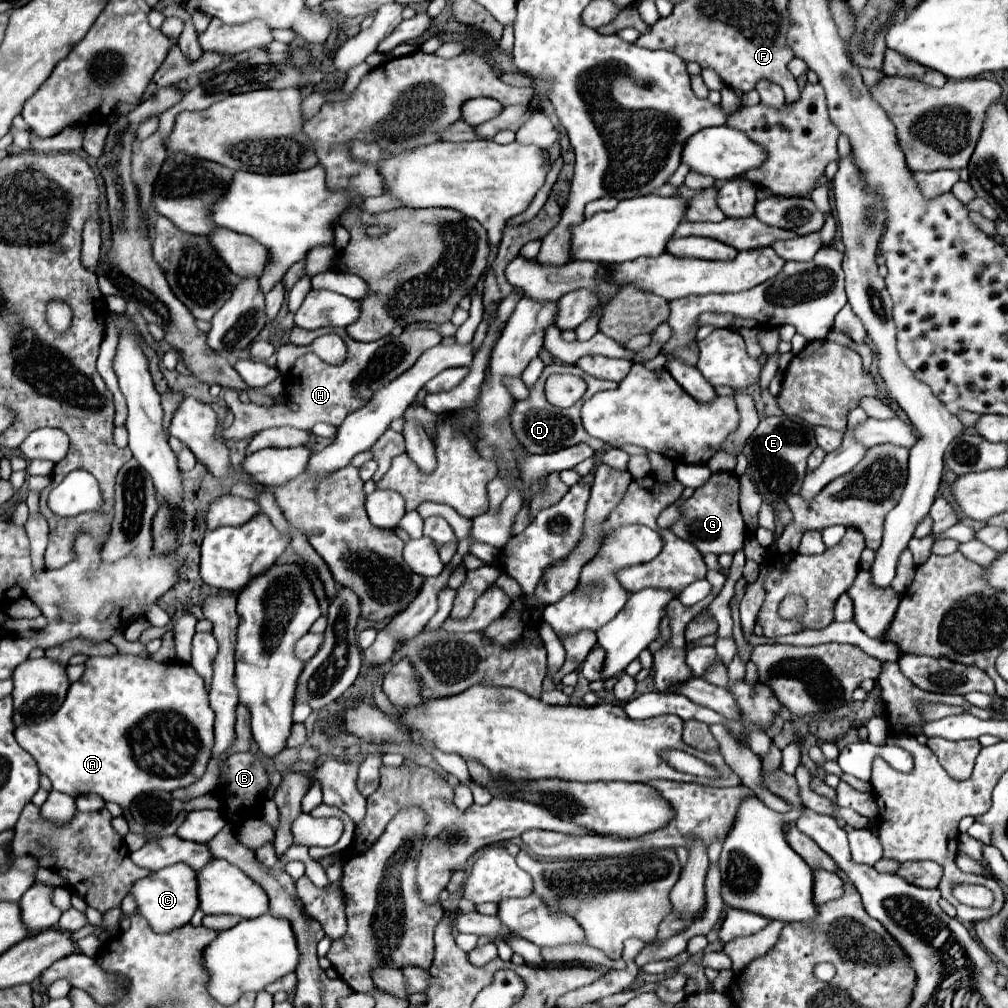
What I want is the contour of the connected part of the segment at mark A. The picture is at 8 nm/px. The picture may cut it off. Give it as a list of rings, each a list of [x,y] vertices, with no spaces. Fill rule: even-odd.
[[[114,655],[90,657],[86,661],[82,679],[70,685],[66,701],[50,717],[50,721],[38,725],[20,725],[16,729],[16,741],[36,759],[40,773],[50,777],[56,791],[70,793],[72,797],[82,793],[96,793],[102,795],[104,801],[117,803],[129,810],[130,803],[138,793],[172,793],[198,781],[212,757],[212,727],[214,711],[208,705],[204,681],[190,663],[158,663],[148,657]],[[136,755],[144,755],[144,769],[140,765],[142,759],[136,759]],[[150,769],[158,769],[158,777],[150,775]]]

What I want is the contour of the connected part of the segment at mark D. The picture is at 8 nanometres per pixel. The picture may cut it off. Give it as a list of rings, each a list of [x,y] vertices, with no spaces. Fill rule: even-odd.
[[[554,363],[554,365],[548,365],[548,367],[544,367],[544,371],[542,371],[540,379],[536,381],[536,385],[530,389],[530,397],[528,397],[526,401],[516,401],[516,405],[514,405],[512,413],[510,413],[512,429],[514,429],[518,441],[524,445],[524,449],[526,449],[528,453],[554,453],[554,451],[560,451],[560,449],[564,449],[564,447],[570,447],[570,445],[576,445],[576,443],[582,443],[582,441],[588,443],[594,451],[600,453],[600,451],[604,449],[604,443],[598,441],[596,437],[590,437],[590,435],[586,433],[586,429],[582,427],[580,409],[582,409],[584,401],[588,401],[594,393],[604,391],[604,389],[616,389],[616,387],[618,387],[618,385],[616,385],[614,381],[602,381],[602,379],[590,377],[590,375],[586,375],[582,369],[578,369],[576,365],[556,365],[556,363]],[[552,373],[572,373],[572,375],[580,375],[580,377],[586,381],[588,389],[586,389],[584,397],[582,397],[574,407],[570,407],[570,409],[558,409],[558,407],[548,405],[548,399],[546,399],[546,395],[544,395],[544,383],[546,383],[548,375],[552,375]]]

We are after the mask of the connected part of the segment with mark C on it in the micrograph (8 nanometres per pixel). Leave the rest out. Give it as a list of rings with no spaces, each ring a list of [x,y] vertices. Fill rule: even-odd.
[[[170,865],[166,869],[154,871],[148,877],[140,879],[130,887],[130,895],[138,905],[138,913],[146,917],[150,929],[154,933],[168,933],[176,927],[190,923],[194,911],[198,909],[198,893],[196,893],[196,871],[188,865]]]

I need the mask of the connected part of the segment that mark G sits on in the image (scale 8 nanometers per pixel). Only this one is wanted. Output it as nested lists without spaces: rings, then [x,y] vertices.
[[[734,473],[712,475],[704,487],[696,489],[694,495],[682,503],[682,517],[672,527],[672,531],[684,541],[690,541],[700,553],[714,553],[714,555],[738,553],[744,547],[746,539],[746,523],[740,515],[738,497],[740,497],[740,479]]]

